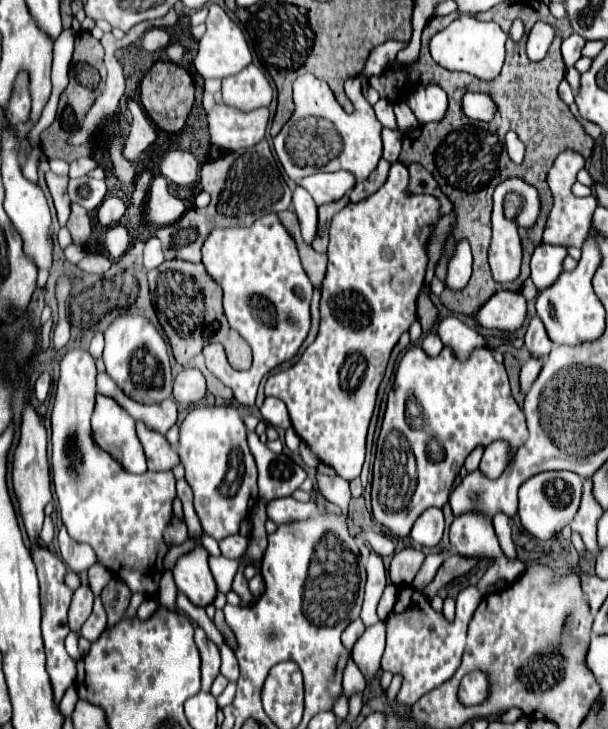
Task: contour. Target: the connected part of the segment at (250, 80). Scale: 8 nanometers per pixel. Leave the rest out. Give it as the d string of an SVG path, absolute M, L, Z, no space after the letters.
M254 64L246 66L236 76L222 80L224 104L240 112L252 112L256 108L268 108L272 102L272 86Z

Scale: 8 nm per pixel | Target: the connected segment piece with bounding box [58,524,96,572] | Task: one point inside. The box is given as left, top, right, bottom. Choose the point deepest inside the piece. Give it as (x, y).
(78, 557)

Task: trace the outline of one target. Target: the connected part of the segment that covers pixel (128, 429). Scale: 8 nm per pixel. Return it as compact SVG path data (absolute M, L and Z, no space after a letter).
M104 394L96 396L96 408L92 414L92 436L94 436L96 444L102 450L106 450L126 472L132 472L132 474L146 472L146 458L142 452L142 444L136 436L134 418L120 404L116 404L114 398L104 396Z

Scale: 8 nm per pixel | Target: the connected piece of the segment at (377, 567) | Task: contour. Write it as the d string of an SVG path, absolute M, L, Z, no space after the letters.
M372 552L366 563L367 580L365 584L364 606L362 606L362 620L366 626L374 626L378 622L376 606L386 587L386 569L382 558Z

